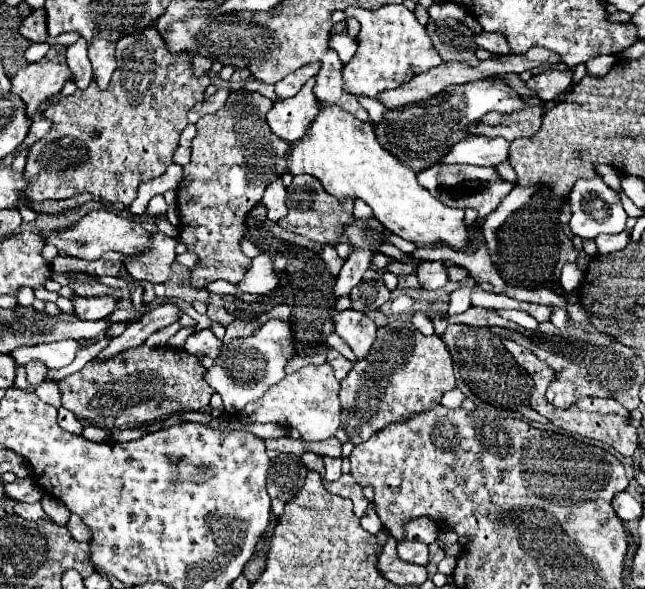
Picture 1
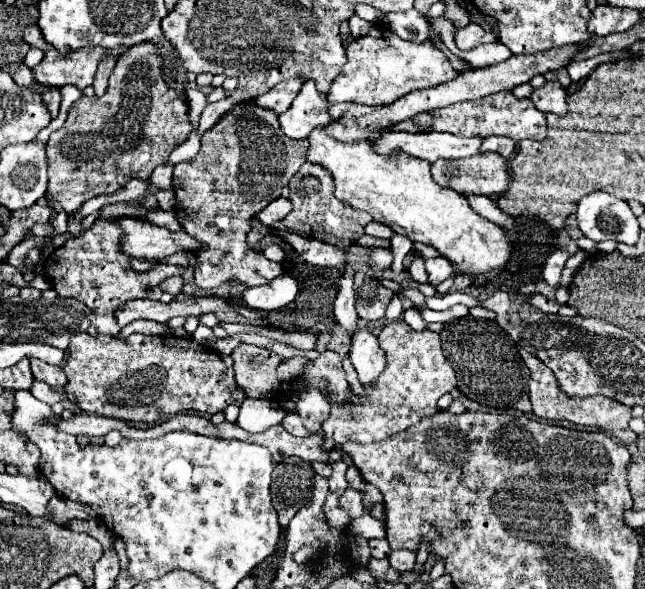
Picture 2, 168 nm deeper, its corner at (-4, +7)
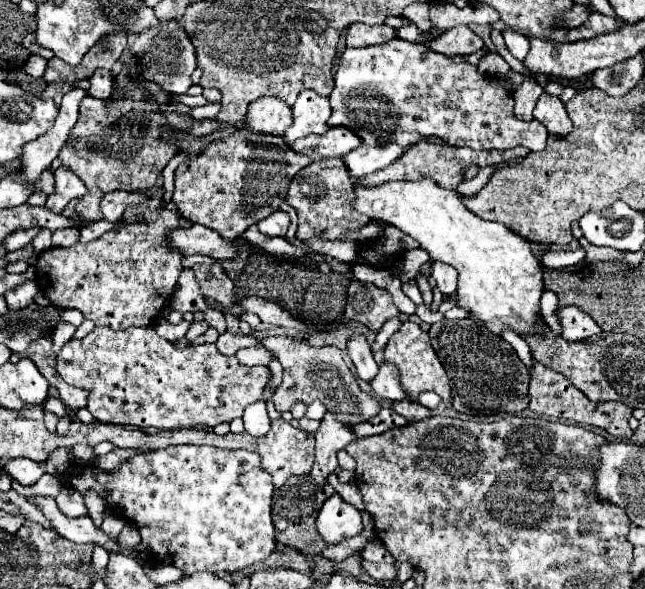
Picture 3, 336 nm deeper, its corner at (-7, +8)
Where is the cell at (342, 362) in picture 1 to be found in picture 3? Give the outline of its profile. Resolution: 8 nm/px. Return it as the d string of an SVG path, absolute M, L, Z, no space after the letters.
M261 336L259 342L267 350L275 352L283 366L283 382L273 394L273 404L279 414L289 412L295 402L311 404L313 400L321 400L327 412L331 412L339 422L347 422L347 424L369 422L373 416L379 414L381 410L379 398L371 398L371 394L359 388L357 378L351 374L351 370L343 362L339 348L335 346L313 348L305 342L299 342L287 336Z

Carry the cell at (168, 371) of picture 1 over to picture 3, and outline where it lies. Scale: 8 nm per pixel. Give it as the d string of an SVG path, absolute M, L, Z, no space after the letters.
M153 326L147 328L127 328L115 332L111 328L95 328L83 340L69 340L57 358L57 372L61 378L73 386L89 388L87 410L103 424L159 428L215 428L221 422L231 422L243 416L245 406L261 400L263 388L269 382L267 366L247 368L235 360L235 356L223 356L215 344L189 346L185 350L175 348L171 342L161 338Z

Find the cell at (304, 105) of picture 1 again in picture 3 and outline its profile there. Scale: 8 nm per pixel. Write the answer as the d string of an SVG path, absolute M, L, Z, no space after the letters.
M303 90L293 106L293 124L285 132L285 142L293 142L309 134L327 132L329 116L329 98L323 98L313 90Z

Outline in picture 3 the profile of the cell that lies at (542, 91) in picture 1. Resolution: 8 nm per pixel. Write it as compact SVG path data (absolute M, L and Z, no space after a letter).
M541 94L537 106L533 110L533 118L539 120L551 136L567 136L571 132L571 120L567 116L565 104L557 96Z

